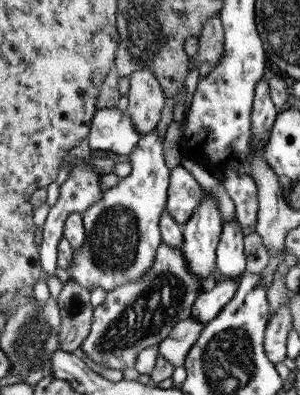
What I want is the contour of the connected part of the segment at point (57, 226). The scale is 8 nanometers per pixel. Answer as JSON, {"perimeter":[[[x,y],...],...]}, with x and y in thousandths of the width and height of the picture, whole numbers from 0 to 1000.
{"perimeter":[[[250,413],[250,423],[230,435],[230,448],[200,468],[197,499],[190,511],[163,532],[160,547],[143,570],[143,608],[130,625],[133,673],[140,686],[157,694],[157,701],[177,701],[190,686],[190,618],[203,600],[210,600],[210,567],[223,547],[237,537],[277,539],[290,527],[303,524],[310,514],[330,509],[343,496],[343,481],[333,466],[333,451],[343,438],[323,438],[317,423],[303,423],[303,413]]]}

